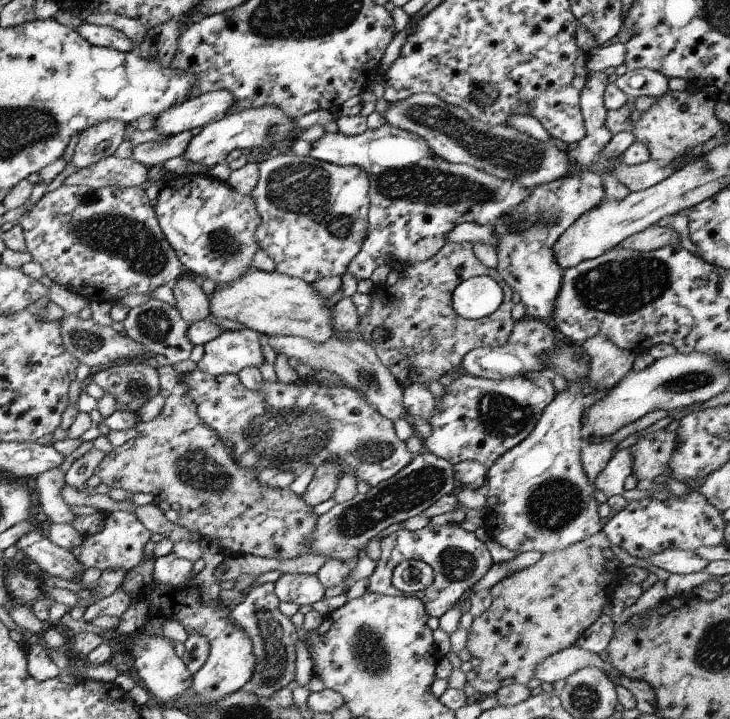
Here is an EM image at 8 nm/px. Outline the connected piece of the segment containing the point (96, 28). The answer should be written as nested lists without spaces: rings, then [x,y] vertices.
[[[81,23],[76,27],[75,32],[93,46],[107,47],[119,52],[127,52],[135,48],[123,33],[105,25]]]

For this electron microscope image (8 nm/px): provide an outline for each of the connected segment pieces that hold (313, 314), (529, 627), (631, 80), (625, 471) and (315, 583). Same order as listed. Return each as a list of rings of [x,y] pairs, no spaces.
[[[249,268],[241,277],[227,284],[217,285],[208,298],[210,314],[217,319],[227,318],[243,324],[267,337],[299,337],[312,343],[324,343],[333,336],[331,330],[331,310],[327,310],[327,299],[322,299],[297,277],[288,277],[277,271],[265,272]]]
[[[600,530],[561,550],[542,553],[535,564],[507,575],[490,588],[491,604],[473,618],[467,629],[465,647],[471,657],[479,660],[477,666],[465,673],[467,684],[475,692],[493,696],[499,687],[513,683],[525,685],[534,678],[533,671],[540,660],[573,646],[582,632],[595,622],[603,606],[611,600],[617,585],[616,578],[607,574],[603,566],[609,554],[609,545],[610,542]]]
[[[631,69],[618,76],[614,85],[631,98],[637,96],[653,96],[659,99],[669,91],[667,77],[649,69]]]
[[[627,445],[613,453],[603,470],[595,477],[593,487],[601,490],[606,498],[623,492],[623,480],[632,471],[632,456]]]
[[[283,573],[274,584],[275,596],[281,602],[311,606],[323,598],[324,586],[316,574]]]

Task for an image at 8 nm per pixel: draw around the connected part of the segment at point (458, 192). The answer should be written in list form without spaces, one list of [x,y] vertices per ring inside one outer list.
[[[389,124],[381,125],[374,131],[365,130],[360,135],[345,136],[339,131],[324,132],[310,143],[308,156],[321,162],[339,166],[357,165],[368,176],[369,206],[367,230],[359,252],[347,264],[346,272],[356,281],[369,278],[373,269],[387,261],[399,262],[399,268],[405,264],[427,260],[446,242],[444,234],[451,227],[461,223],[475,223],[493,226],[505,213],[510,213],[515,205],[528,197],[529,191],[519,184],[501,180],[477,170],[469,165],[448,163],[435,156],[423,138]]]

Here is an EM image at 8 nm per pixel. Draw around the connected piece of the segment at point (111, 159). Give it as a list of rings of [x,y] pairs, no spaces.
[[[111,155],[85,168],[80,168],[65,178],[67,184],[86,184],[92,189],[114,186],[139,187],[147,178],[147,168],[131,157],[117,158]]]

